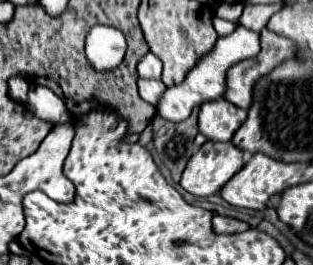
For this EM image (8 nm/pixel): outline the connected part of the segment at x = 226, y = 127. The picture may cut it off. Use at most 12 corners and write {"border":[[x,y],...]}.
{"border":[[227,99],[201,105],[199,133],[231,141],[247,111]]}

